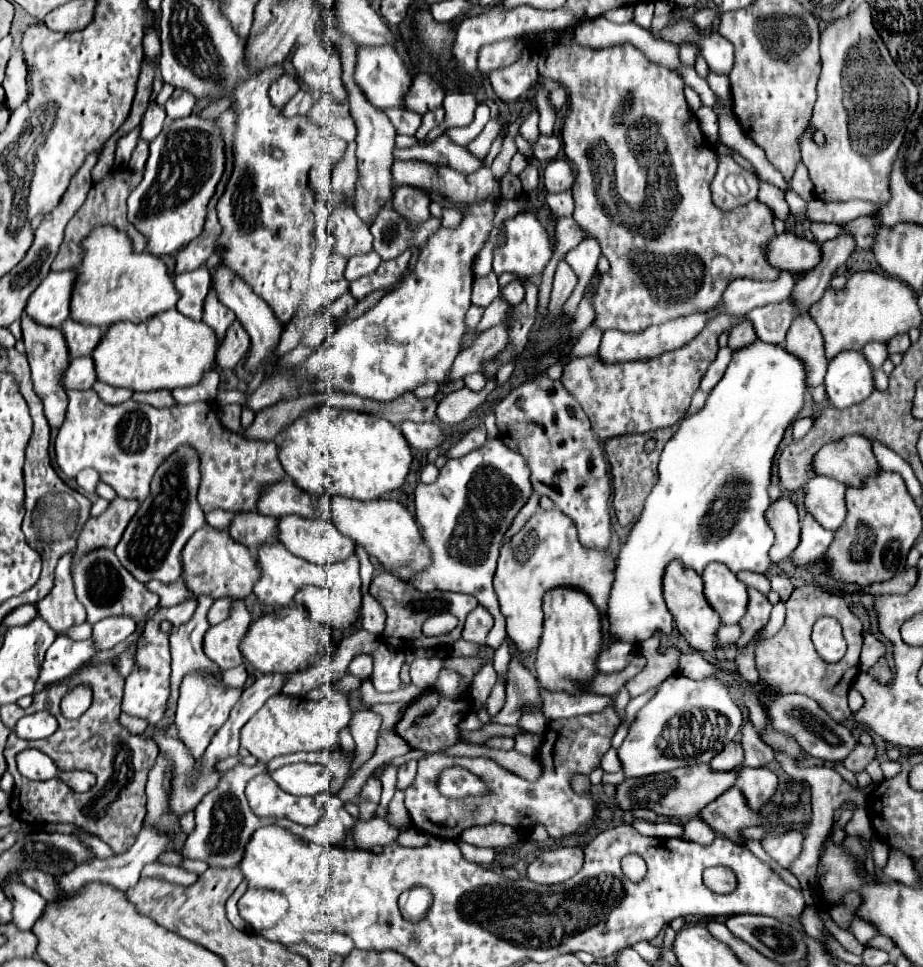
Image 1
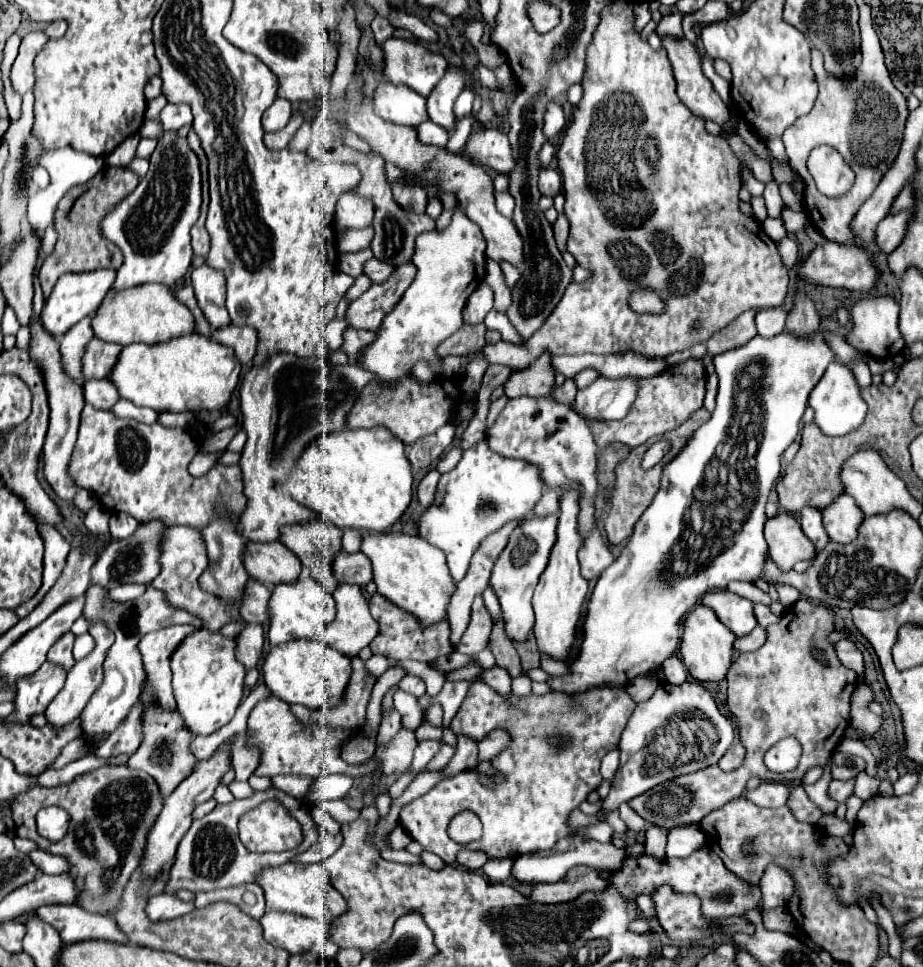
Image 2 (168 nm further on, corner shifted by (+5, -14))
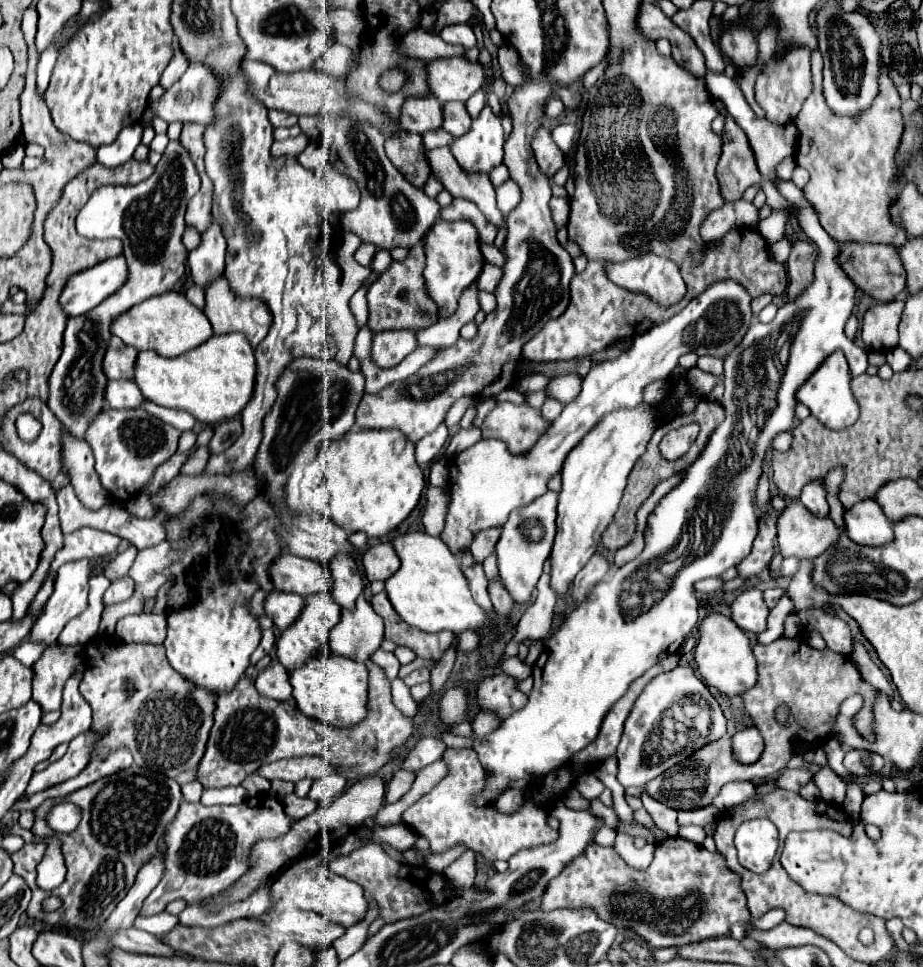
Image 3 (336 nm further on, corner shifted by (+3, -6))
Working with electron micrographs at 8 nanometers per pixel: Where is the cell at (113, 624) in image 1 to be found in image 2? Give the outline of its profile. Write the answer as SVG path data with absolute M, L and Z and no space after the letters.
M98 623L98 627L90 627L90 635L94 637L96 647L94 647L92 653L88 653L84 659L80 659L80 661L74 663L74 667L68 671L66 685L62 687L62 691L52 699L50 707L46 709L46 719L48 719L52 725L56 725L56 727L68 725L74 717L78 717L78 715L82 713L84 705L88 703L90 695L92 695L92 693L98 689L98 685L102 683L102 675L104 675L104 671L102 671L102 663L104 663L104 659L106 659L108 649L110 649L112 643L114 643L114 635L112 635L110 631L106 631L100 623Z

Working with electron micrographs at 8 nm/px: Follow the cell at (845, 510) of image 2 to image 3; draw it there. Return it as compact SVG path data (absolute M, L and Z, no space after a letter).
M860 501L852 509L846 509L844 523L848 529L848 537L858 545L880 547L892 543L894 523L884 515L882 507L876 501Z

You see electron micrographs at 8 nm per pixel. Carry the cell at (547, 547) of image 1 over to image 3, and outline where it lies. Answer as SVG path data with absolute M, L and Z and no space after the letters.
M546 491L530 505L512 511L512 515L502 527L502 535L496 543L498 569L500 577L504 579L504 585L508 587L516 603L526 603L530 599L530 593L542 575L542 565L552 551L552 541L556 535L556 499L558 493Z

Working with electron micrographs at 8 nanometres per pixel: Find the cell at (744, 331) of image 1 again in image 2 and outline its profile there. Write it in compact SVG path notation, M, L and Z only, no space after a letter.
M744 311L742 315L738 315L728 327L716 331L708 341L706 341L706 356L704 357L704 365L712 362L714 355L722 353L722 351L730 351L736 347L746 345L752 337L756 337L756 327L754 327L754 315L756 311Z

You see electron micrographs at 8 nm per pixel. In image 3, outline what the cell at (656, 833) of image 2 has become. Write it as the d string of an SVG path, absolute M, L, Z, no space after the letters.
M646 791L642 793L642 803L644 803L644 809L652 815L654 823L664 829L668 835L678 835L678 821L676 821L676 811L666 807L664 803L652 799Z

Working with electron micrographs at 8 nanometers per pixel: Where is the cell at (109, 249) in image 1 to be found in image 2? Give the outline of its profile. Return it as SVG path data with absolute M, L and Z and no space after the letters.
M144 283L136 287L128 287L116 291L110 287L108 295L104 297L102 305L94 313L90 327L94 337L110 343L130 345L130 343L164 343L172 337L192 333L194 319L186 305L174 299L172 291L160 283Z

